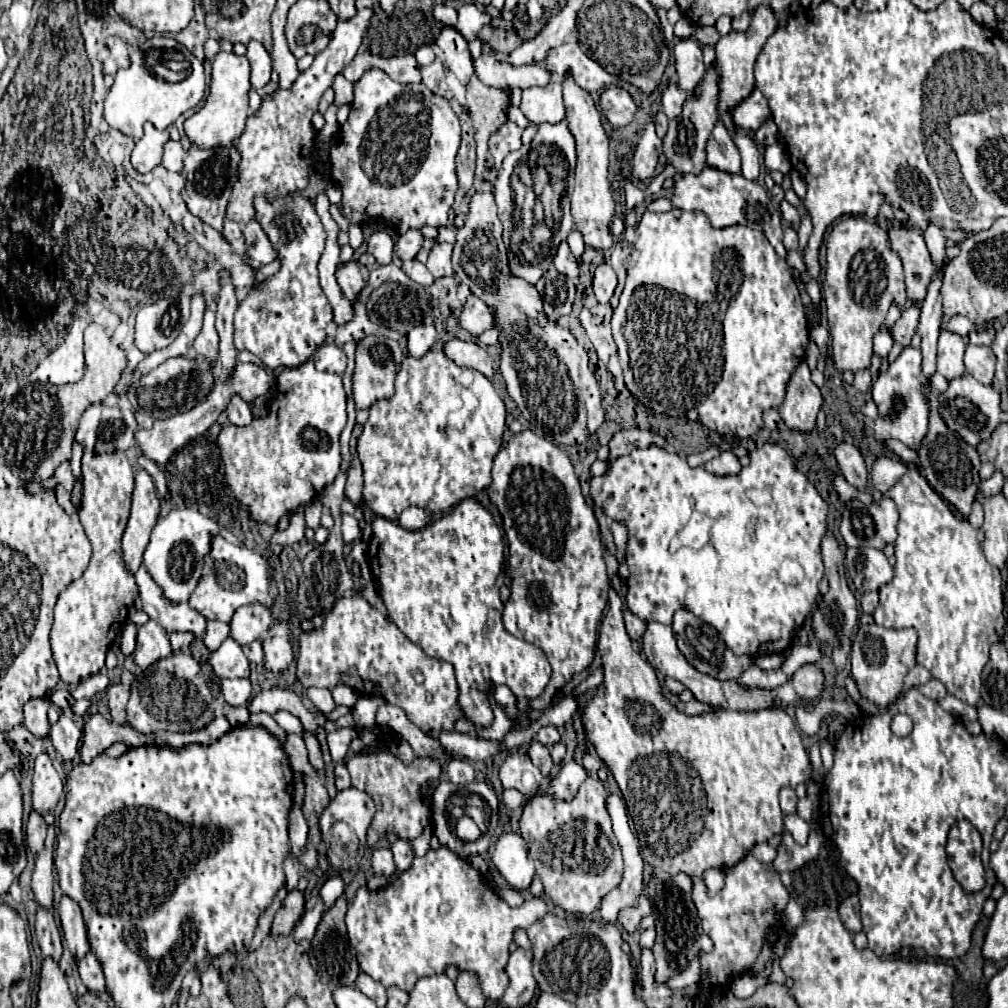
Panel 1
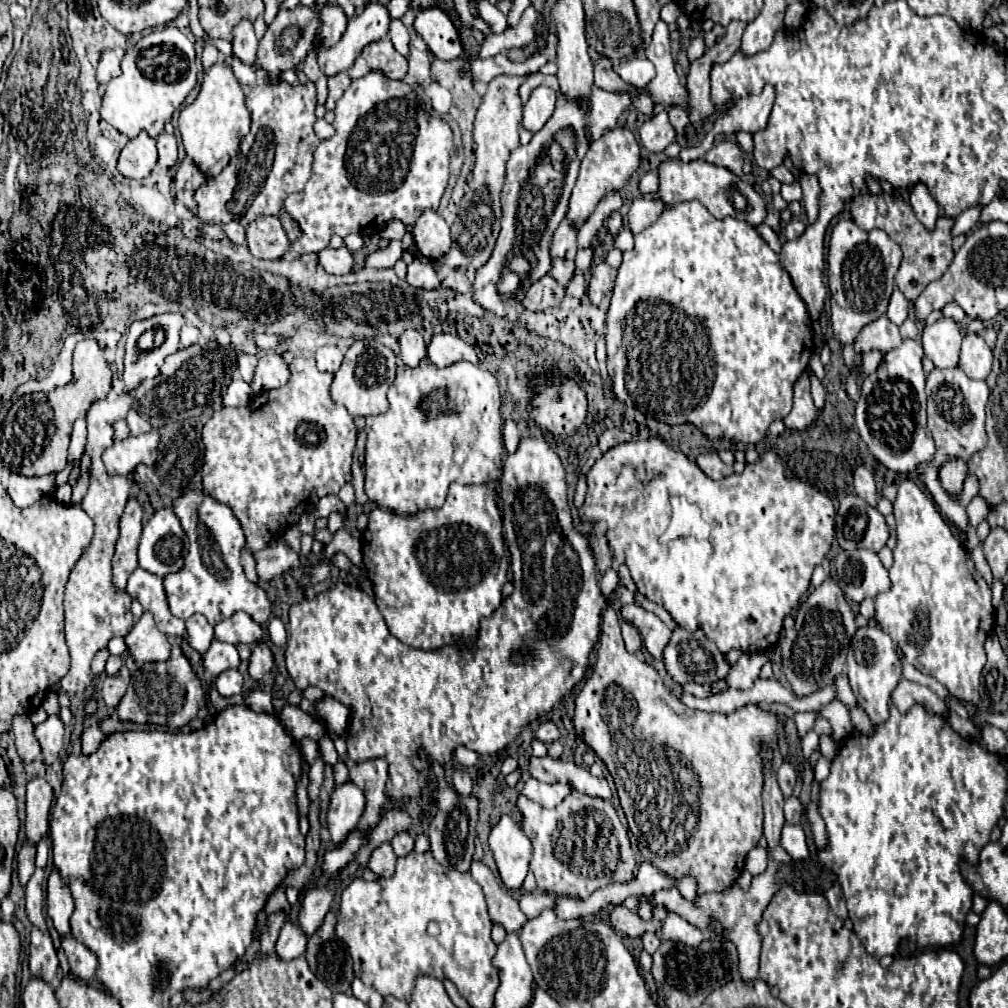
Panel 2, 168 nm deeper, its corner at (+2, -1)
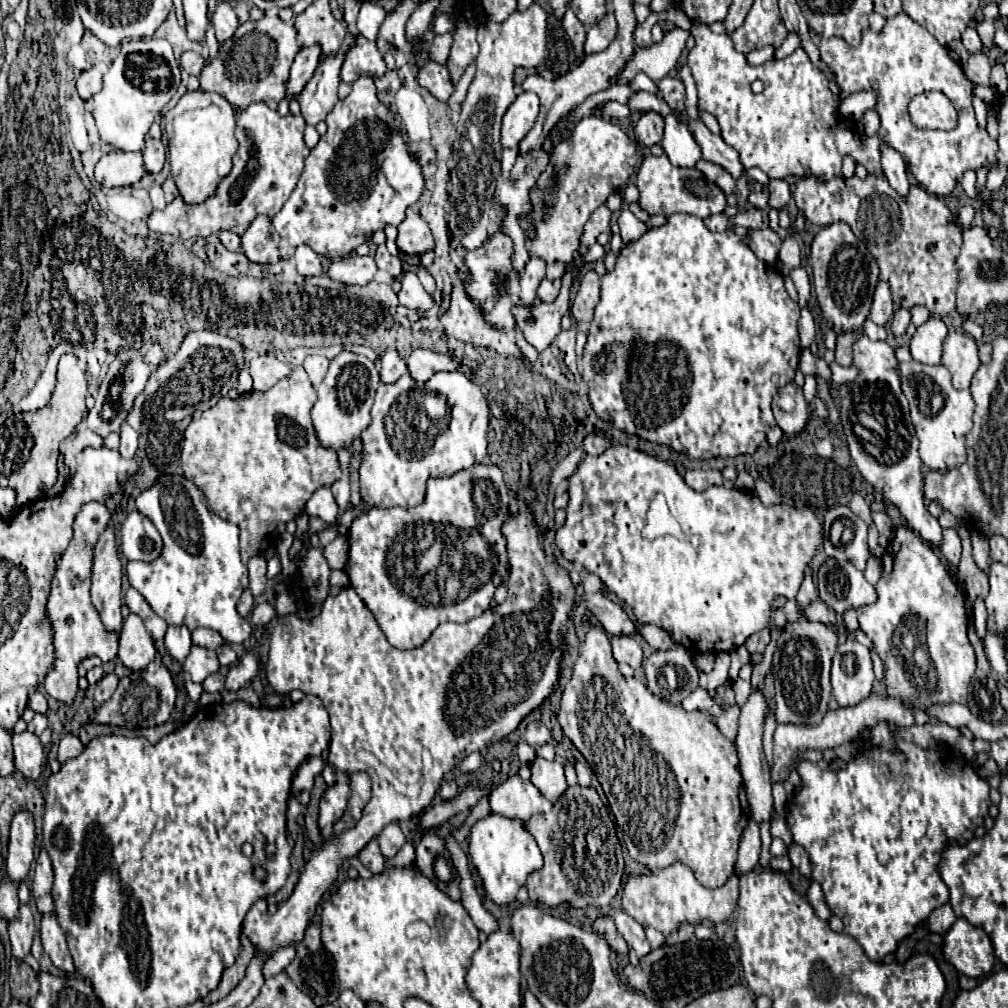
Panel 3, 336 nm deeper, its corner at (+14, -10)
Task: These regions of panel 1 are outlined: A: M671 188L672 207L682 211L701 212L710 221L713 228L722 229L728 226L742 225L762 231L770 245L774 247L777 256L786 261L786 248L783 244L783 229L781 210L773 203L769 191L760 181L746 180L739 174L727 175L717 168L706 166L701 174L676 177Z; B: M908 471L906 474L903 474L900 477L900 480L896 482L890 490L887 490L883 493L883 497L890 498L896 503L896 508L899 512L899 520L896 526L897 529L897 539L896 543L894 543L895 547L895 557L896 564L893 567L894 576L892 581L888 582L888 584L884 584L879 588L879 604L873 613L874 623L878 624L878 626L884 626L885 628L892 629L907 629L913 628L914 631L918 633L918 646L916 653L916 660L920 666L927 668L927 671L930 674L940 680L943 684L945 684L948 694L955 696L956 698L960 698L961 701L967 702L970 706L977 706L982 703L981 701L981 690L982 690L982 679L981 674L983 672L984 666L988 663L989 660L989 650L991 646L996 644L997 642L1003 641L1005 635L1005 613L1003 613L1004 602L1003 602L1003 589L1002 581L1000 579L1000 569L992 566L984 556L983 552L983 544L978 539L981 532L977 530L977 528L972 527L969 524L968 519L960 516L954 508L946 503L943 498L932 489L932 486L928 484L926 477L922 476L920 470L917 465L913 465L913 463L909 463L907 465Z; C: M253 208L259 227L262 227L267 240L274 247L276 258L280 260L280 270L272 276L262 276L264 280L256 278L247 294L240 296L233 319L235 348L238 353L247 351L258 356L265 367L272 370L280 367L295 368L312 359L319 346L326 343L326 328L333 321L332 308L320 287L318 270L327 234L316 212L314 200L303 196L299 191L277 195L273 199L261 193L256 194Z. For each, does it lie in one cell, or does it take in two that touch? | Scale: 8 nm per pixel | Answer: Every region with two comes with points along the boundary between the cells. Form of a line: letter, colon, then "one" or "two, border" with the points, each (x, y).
A: one
B: one
C: one

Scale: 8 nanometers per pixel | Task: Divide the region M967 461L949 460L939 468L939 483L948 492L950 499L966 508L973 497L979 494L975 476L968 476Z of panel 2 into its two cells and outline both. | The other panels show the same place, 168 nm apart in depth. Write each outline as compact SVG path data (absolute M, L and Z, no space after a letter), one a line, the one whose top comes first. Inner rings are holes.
M949 460L939 468L939 483L949 495L958 495L968 476L967 461Z
M967 476L958 495L949 495L950 499L966 508L973 497L979 494L979 484L975 476Z

